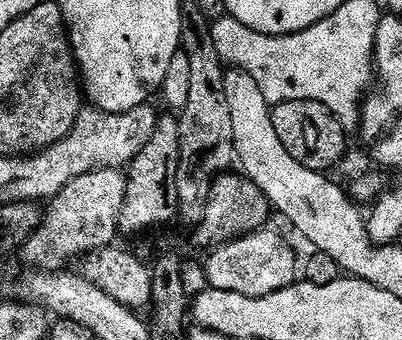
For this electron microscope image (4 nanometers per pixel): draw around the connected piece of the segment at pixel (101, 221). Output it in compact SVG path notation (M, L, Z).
M94 169L92 173L81 175L81 179L73 179L69 187L65 187L56 197L52 197L42 214L39 229L26 243L27 261L36 265L39 271L63 271L68 268L70 261L78 262L89 253L105 249L116 244L115 236L120 236L119 220L121 207L127 194L127 177L117 169Z

